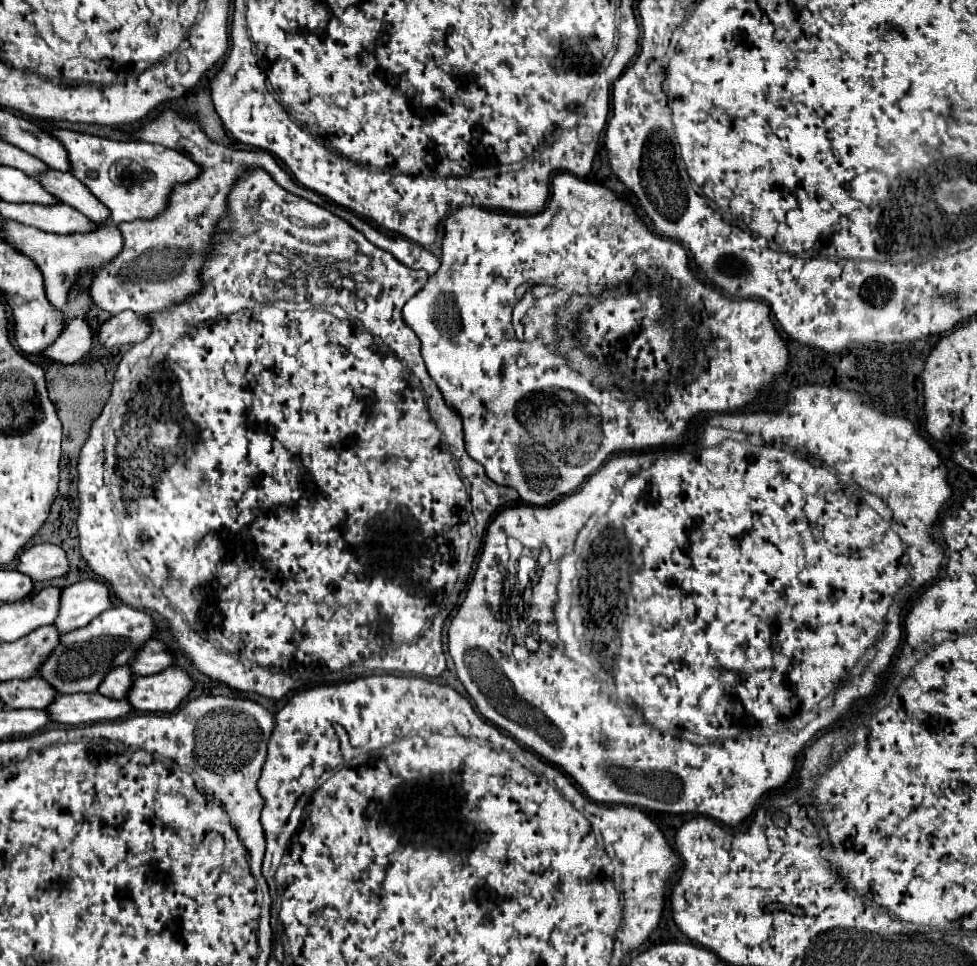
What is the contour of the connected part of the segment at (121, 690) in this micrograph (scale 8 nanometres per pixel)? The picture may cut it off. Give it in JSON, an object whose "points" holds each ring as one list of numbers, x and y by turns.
{"points":[[130,666,114,668,110,676,106,676,98,688,102,696,108,698,126,698,126,692,130,692,130,684,134,684,134,672,130,672]]}

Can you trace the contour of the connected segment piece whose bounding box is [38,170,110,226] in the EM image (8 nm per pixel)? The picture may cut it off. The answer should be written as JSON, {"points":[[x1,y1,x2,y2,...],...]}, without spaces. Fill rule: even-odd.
{"points":[[48,170,46,174,42,174,42,178,38,176,38,180,50,194,60,198,64,204,74,206,74,210,82,212,86,218,90,218,98,226,108,222,110,210,98,198,94,198,94,194,76,176,68,172]]}

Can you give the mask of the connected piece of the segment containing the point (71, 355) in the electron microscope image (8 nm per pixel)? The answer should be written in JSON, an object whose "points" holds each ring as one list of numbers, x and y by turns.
{"points":[[74,318,66,324,60,338,50,348,46,348,44,356,62,364,76,364,92,348,94,348,94,336,90,322,86,318]]}

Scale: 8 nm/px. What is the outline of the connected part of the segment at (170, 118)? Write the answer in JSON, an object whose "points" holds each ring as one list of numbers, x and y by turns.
{"points":[[164,110,152,124,146,124,146,126,148,126,146,128,148,134,142,136,142,140,158,142,162,146,186,152,196,164,200,164,202,174,196,180,192,180,190,184,178,184,174,188,174,192,170,196,170,206,160,218,134,220,134,222,120,224,120,232,124,234,124,248,108,266,104,266,102,270,96,272,94,282,90,286,90,296,96,302,96,306,100,306,102,310,106,310,110,314,120,314,124,310,134,310,138,314,142,314,142,312,150,314,150,312,178,306,178,304,186,302,190,296,200,292,202,268,206,264,206,254,210,252,210,248,214,244,216,228,230,214,228,194,230,194,232,186,236,184,236,180,240,180,242,174,254,170,254,168,266,170,274,178,274,182,280,184,284,190,288,190,304,200,310,200,310,202,330,210,332,214,344,218,356,230,366,234,366,238,372,244,390,252,404,266,408,266,412,270,426,270,430,276,440,266,440,260,432,252,424,250,422,246,418,246,410,240,404,240,404,238,390,238,384,232,380,232,378,228,370,226,370,222,362,220,360,216,354,216,354,212,296,184,288,176,288,172,284,168,280,168,280,164,274,160,274,156,264,150,232,150,232,148,220,146,220,144,212,142,196,122,192,122,180,114,174,114,170,110]]}

